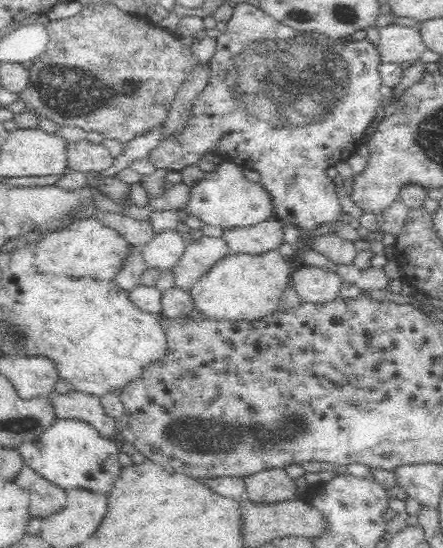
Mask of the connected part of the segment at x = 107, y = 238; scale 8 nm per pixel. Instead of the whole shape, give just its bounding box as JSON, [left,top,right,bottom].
[34,217,134,281]

